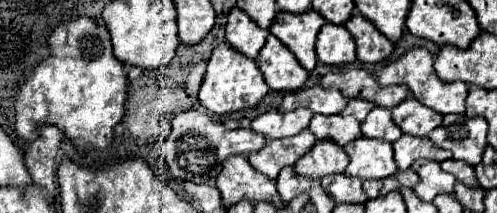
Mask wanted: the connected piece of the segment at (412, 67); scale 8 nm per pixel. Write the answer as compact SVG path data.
M413 48L409 52L405 52L401 58L387 62L381 70L379 76L379 84L381 86L391 86L391 84L407 84L411 94L423 102L425 106L433 108L439 114L463 114L465 112L465 98L467 98L467 90L469 86L465 82L443 82L437 78L435 70L433 70L433 54L427 48Z

